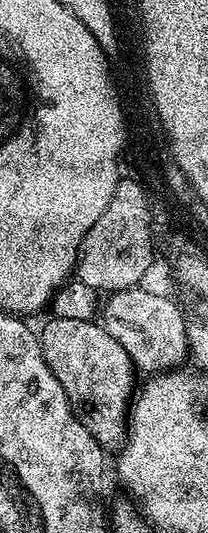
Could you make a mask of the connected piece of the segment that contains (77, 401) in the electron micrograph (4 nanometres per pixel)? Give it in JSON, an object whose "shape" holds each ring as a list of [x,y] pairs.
{"shape":[[[52,317],[45,323],[44,330],[42,328],[39,330],[38,336],[42,355],[50,371],[54,371],[58,383],[62,383],[62,391],[66,391],[72,410],[76,412],[77,417],[86,427],[86,431],[90,431],[90,435],[94,435],[96,442],[102,446],[111,447],[116,444],[119,446],[126,437],[130,402],[134,397],[136,377],[138,378],[130,355],[126,355],[126,347],[122,347],[122,343],[118,343],[118,339],[114,339],[114,335],[107,333],[103,324],[95,320],[83,321],[82,319]]]}

